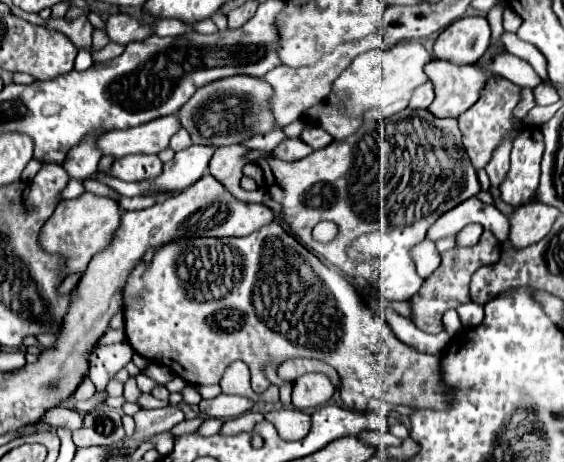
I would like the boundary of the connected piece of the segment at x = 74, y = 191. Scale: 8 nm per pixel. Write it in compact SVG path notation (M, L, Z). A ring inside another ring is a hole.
M70 180L68 186L60 192L60 200L68 200L68 198L76 198L84 192L84 186L82 186L82 180Z

